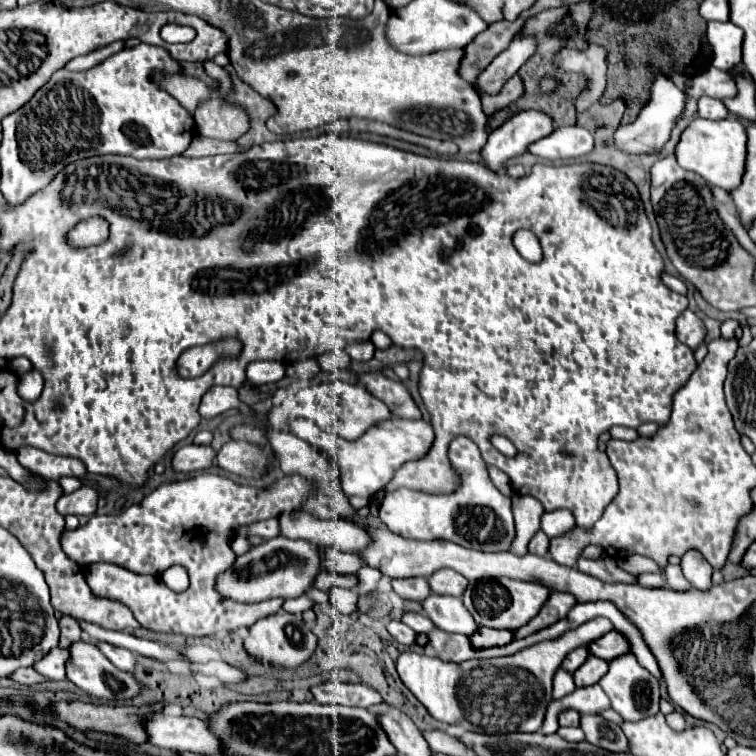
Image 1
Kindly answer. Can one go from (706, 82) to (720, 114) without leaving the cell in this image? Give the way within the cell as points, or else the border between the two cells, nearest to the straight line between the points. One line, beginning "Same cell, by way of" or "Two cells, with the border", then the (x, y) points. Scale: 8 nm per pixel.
Two cells, with the border (696, 113), (698, 100), (702, 96), (711, 96), (712, 98), (723, 100)

